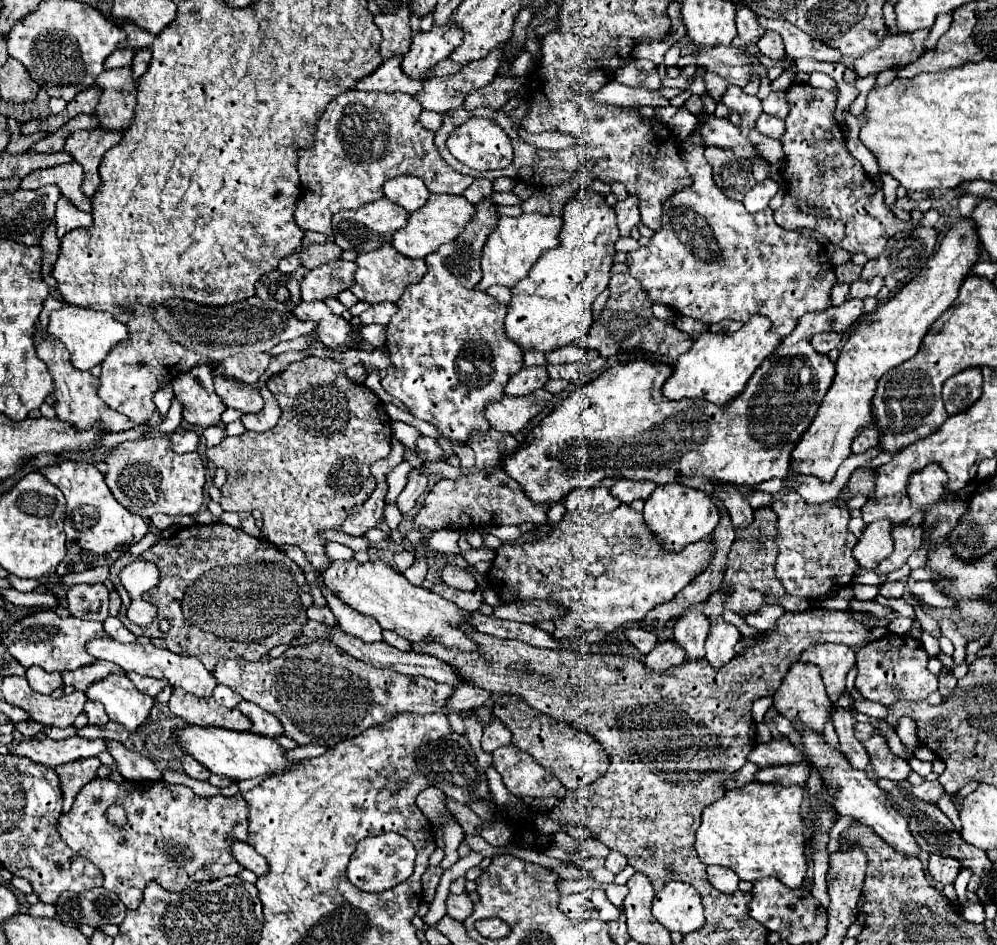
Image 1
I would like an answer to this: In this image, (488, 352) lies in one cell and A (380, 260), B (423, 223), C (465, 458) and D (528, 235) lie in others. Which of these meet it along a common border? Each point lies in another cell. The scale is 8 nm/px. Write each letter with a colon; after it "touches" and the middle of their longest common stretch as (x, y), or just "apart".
A: touches (414, 283)
B: touches (456, 236)
C: touches (460, 445)
D: touches (481, 255)

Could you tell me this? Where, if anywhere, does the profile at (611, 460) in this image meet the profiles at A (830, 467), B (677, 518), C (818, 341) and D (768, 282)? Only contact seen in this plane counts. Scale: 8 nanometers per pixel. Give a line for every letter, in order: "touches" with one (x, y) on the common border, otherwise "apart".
A: touches (815, 413)
B: touches (667, 483)
C: touches (816, 334)
D: touches (804, 314)

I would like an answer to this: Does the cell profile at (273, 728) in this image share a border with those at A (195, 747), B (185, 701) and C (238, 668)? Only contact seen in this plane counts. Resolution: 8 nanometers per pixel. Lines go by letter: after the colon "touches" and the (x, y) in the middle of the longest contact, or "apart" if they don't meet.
A: touches (262, 734)
B: touches (245, 716)
C: touches (267, 712)

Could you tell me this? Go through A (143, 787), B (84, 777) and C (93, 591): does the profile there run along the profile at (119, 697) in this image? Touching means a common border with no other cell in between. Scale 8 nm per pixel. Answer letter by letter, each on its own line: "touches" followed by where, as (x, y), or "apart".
A: apart
B: apart
C: apart

